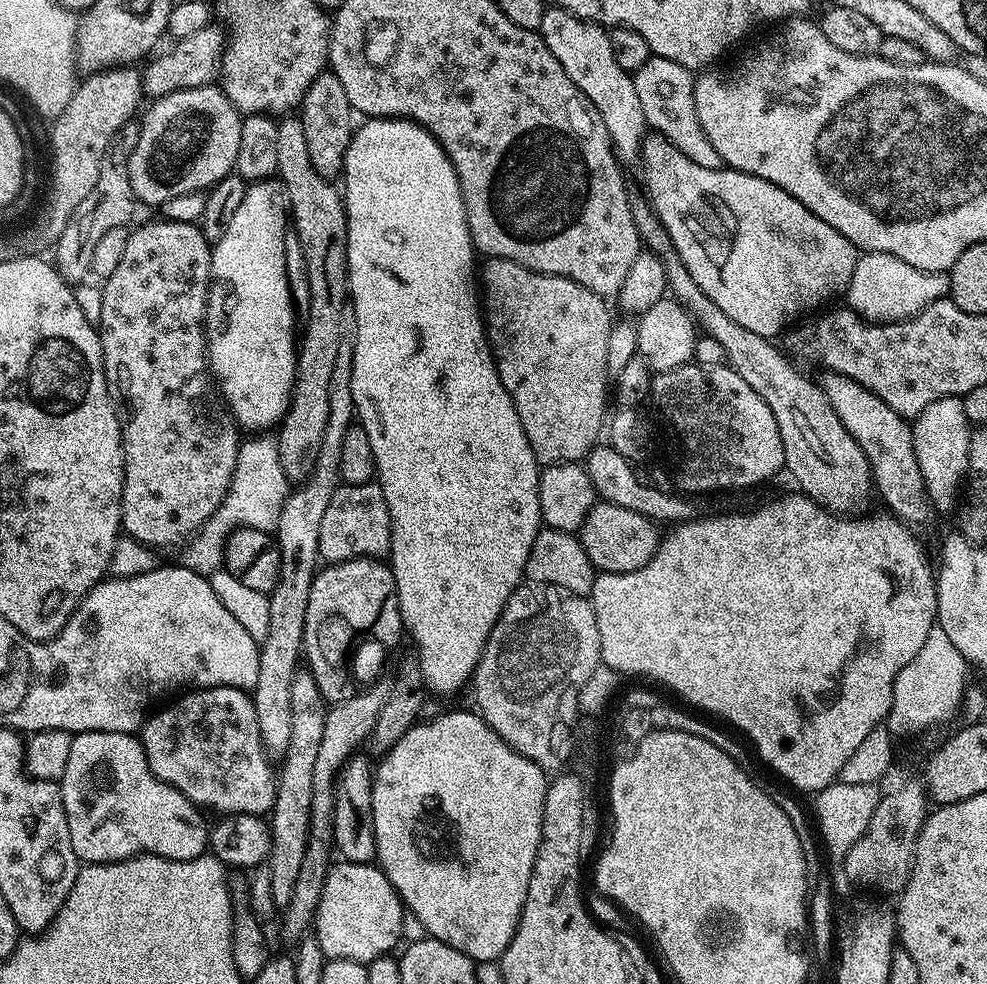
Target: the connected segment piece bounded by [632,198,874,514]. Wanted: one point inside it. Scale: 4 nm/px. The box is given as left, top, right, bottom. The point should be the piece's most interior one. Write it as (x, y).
(829, 467)

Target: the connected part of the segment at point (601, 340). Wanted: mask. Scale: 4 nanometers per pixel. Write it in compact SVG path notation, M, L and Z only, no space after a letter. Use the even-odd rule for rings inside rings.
M489 259L488 264L482 268L482 315L484 326L488 334L488 344L492 348L492 358L496 361L496 369L502 378L502 386L510 394L514 402L514 410L518 410L518 418L522 422L522 430L526 430L526 438L536 455L536 462L541 466L550 464L571 464L580 462L587 457L593 448L597 447L600 431L604 428L604 407L610 404L610 373L606 354L608 353L608 343L610 330L614 323L614 316L608 313L605 297L594 294L586 290L586 286L578 286L570 278L561 276L547 276L541 272L535 272L529 268L524 268L520 264L515 264L512 260Z

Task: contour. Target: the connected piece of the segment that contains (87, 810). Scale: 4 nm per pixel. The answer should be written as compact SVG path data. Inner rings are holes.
M88 731L75 733L72 738L69 761L66 762L66 770L63 771L63 778L58 781L60 786L60 797L63 800L63 808L66 810L67 825L70 829L71 846L74 849L76 859L81 863L89 864L110 864L114 861L128 860L136 855L162 856L167 860L192 861L196 857L205 855L208 848L208 833L210 831L208 822L202 818L203 813L196 805L178 790L174 790L169 784L160 782L146 762L145 750L139 739L127 732L114 731Z

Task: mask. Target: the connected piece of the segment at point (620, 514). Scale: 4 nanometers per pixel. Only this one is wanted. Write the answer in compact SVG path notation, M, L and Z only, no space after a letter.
M597 502L586 514L586 522L582 522L580 545L586 550L586 558L601 572L633 572L646 566L660 549L662 532L659 532L657 521L646 518L634 510L626 510L622 506Z

